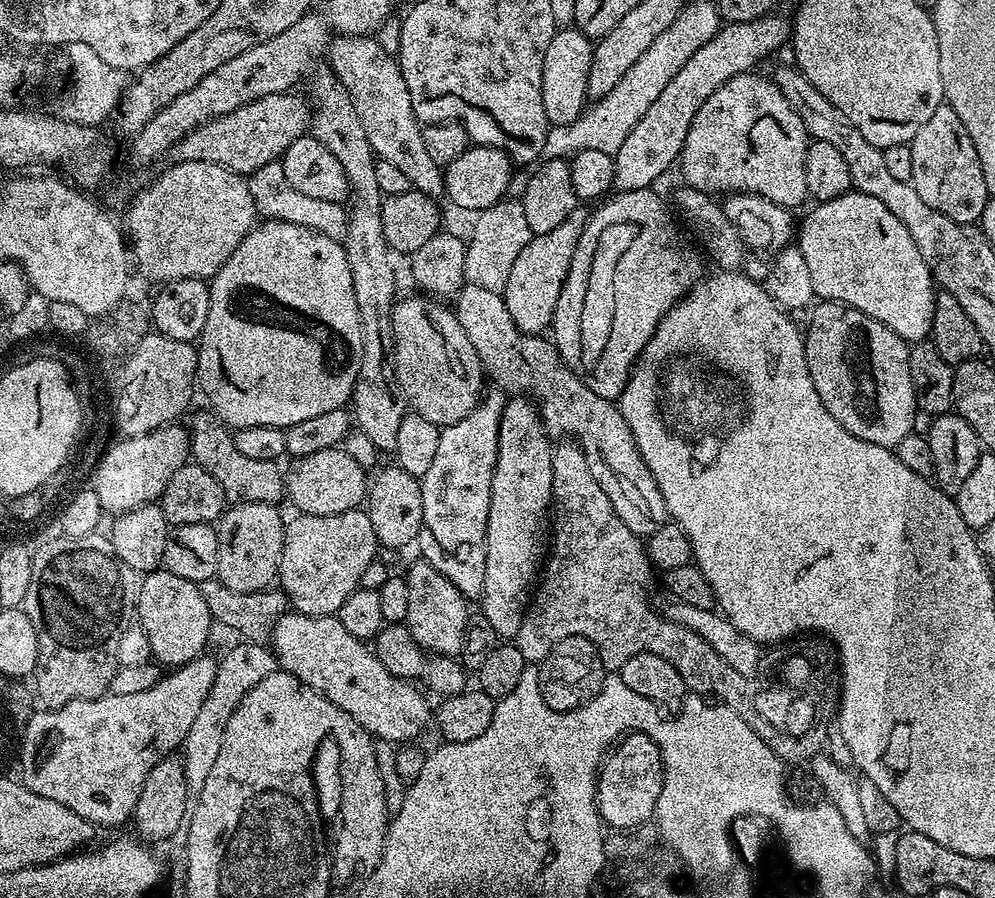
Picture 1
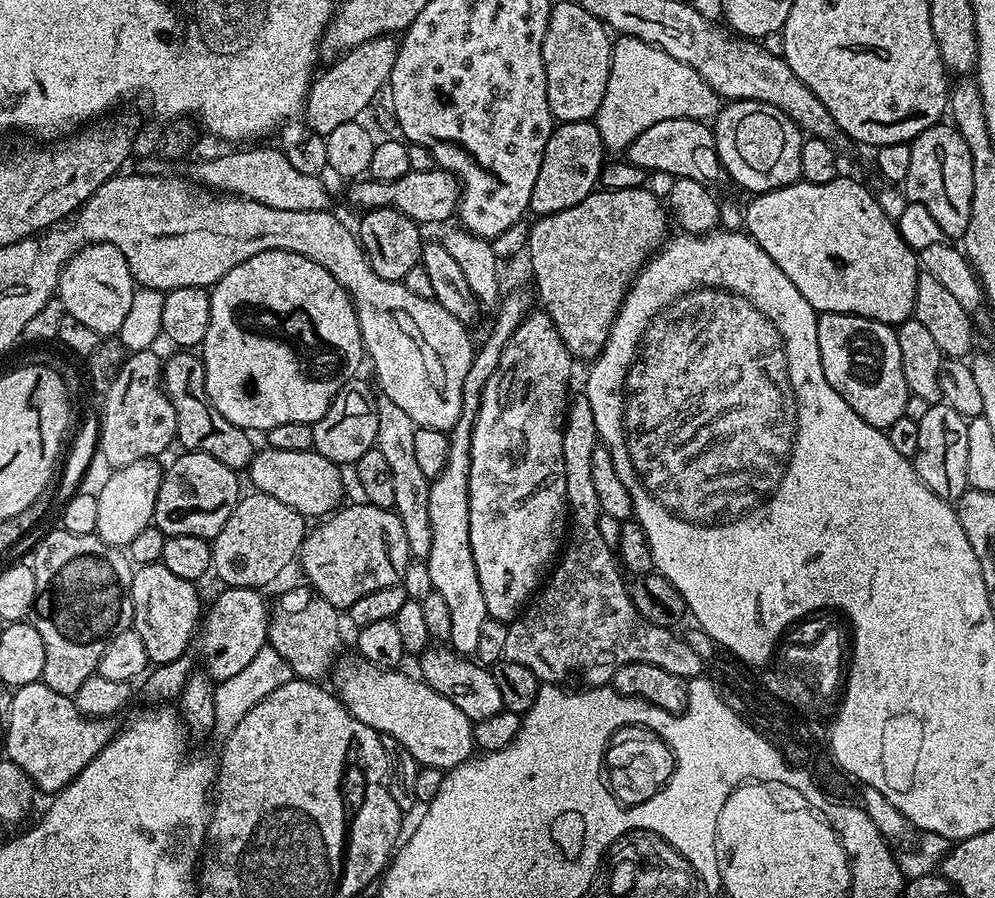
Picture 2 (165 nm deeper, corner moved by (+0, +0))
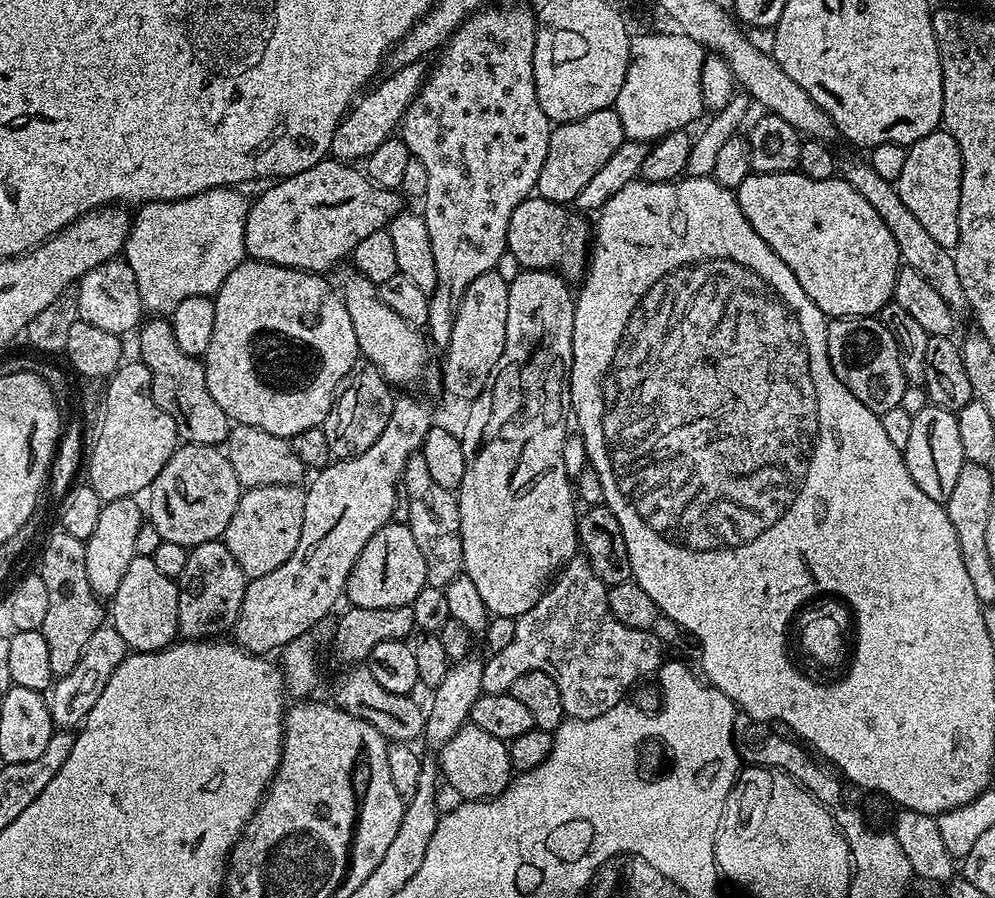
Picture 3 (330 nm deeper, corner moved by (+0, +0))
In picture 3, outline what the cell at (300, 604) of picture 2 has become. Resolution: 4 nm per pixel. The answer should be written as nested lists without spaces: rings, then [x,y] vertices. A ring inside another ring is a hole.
[[[352,666],[347,671],[332,688],[331,699],[336,707],[346,710],[346,714],[354,714],[354,718],[362,718],[362,722],[370,722],[389,742],[416,742],[423,737],[426,712],[412,701],[411,695],[399,696],[382,690],[367,666]]]

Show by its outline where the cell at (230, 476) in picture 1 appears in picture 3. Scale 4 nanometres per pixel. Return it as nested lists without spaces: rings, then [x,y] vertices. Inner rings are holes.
[[[148,318],[138,329],[140,353],[138,359],[150,370],[152,397],[170,418],[174,418],[177,437],[185,444],[220,446],[228,439],[230,421],[228,415],[214,402],[206,386],[203,363],[197,357],[186,354],[174,339],[171,319]]]

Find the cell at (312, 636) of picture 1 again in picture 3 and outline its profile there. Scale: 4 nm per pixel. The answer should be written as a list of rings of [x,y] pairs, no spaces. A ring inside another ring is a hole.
[[[471,722],[463,724],[458,734],[438,749],[438,768],[446,783],[455,786],[465,800],[491,800],[507,790],[514,779],[508,744]]]

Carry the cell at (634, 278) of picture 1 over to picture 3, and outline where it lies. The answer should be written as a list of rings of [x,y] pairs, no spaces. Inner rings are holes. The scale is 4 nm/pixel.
[[[535,194],[523,200],[510,214],[507,255],[513,256],[521,269],[551,269],[564,278],[583,277],[590,256],[590,224],[583,215],[568,211],[572,210]]]

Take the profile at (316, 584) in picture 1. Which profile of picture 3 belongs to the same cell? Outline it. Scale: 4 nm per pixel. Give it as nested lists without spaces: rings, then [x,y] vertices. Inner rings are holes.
[[[389,522],[372,535],[366,546],[362,546],[362,554],[358,554],[358,562],[354,562],[350,570],[346,600],[353,608],[412,605],[427,582],[426,558],[422,558],[414,534],[410,534],[407,524]]]

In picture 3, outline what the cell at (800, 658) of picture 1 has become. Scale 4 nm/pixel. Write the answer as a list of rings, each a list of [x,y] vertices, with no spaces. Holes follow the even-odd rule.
[[[812,592],[784,620],[784,664],[789,664],[800,680],[808,680],[816,688],[840,688],[842,682],[848,681],[852,668],[856,668],[856,655],[858,614],[844,592]]]

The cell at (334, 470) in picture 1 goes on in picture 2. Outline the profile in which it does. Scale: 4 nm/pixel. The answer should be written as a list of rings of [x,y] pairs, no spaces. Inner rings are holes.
[[[267,446],[261,448],[261,452],[259,449],[253,455],[246,469],[246,475],[252,479],[251,487],[255,491],[270,494],[270,498],[278,498],[278,502],[286,502],[286,506],[298,510],[298,514],[306,518],[312,518],[312,516],[324,518],[341,507],[340,499],[344,496],[344,476],[340,473],[343,472],[341,465],[330,462],[330,458],[322,458],[322,454],[318,454],[315,450],[299,452],[298,450],[278,450]]]

